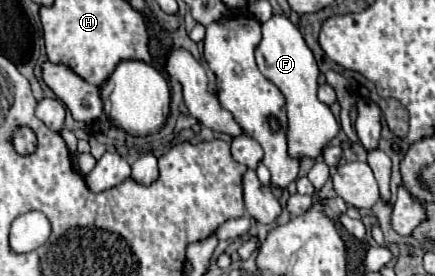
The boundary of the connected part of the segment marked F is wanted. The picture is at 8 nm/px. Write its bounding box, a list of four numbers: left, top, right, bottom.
[255,16,341,158]

